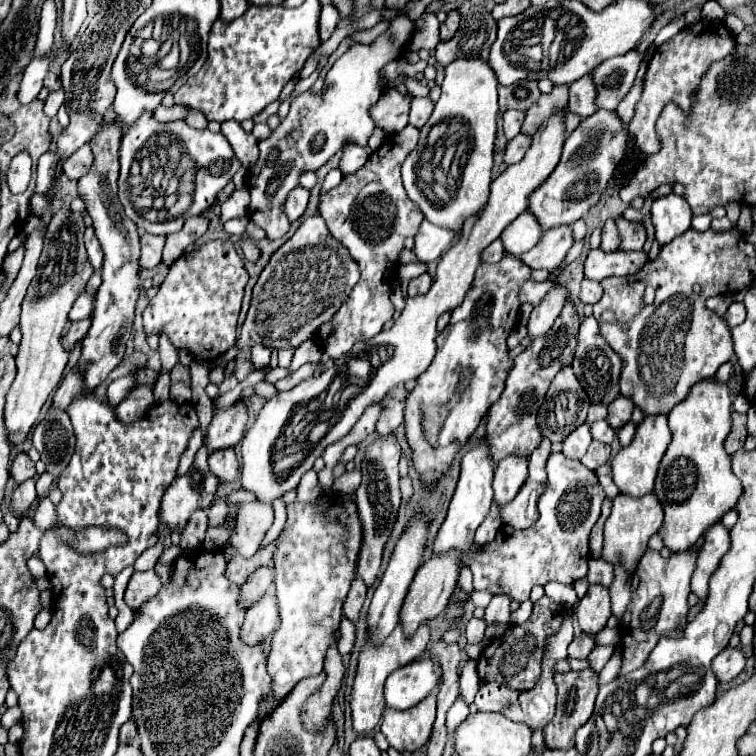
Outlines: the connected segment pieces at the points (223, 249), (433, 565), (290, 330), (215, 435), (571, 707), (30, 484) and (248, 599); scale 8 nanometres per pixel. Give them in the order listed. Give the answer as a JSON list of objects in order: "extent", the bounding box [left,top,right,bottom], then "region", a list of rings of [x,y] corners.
[{"extent":[143,241,249,361],"region":[[[209,241],[181,255],[169,269],[157,295],[143,313],[145,333],[167,333],[177,349],[189,349],[199,361],[215,361],[235,345],[243,289],[249,275],[231,241]]]},{"extent":[401,551,459,637],"region":[[[449,551],[445,555],[433,555],[429,561],[425,561],[419,571],[415,573],[415,579],[407,591],[405,603],[401,607],[401,627],[405,637],[413,637],[415,631],[435,619],[437,615],[441,615],[449,603],[449,595],[453,593],[453,587],[457,583],[457,575],[459,575],[459,555],[455,551]]]},{"extent":[239,215,357,349],"region":[[[313,215],[305,219],[295,235],[271,255],[271,261],[259,275],[247,319],[241,327],[239,347],[257,343],[269,349],[299,347],[317,333],[321,323],[331,319],[349,297],[357,279],[357,263],[351,261],[347,247],[329,235],[323,217]]]},{"extent":[205,401,247,453],"region":[[[237,401],[233,407],[217,411],[213,415],[211,425],[207,427],[207,437],[205,437],[205,447],[209,453],[235,447],[243,439],[243,429],[247,423],[247,411],[245,403]]]},{"extent":[543,669,597,749],"region":[[[593,669],[557,673],[555,681],[557,681],[557,711],[555,717],[549,721],[549,725],[543,729],[543,737],[549,749],[571,749],[575,745],[575,731],[581,725],[585,725],[593,713],[597,697],[597,673]]]},{"extent":[11,479,37,515],"region":[[[29,479],[29,481],[21,483],[21,485],[15,489],[15,493],[13,493],[13,497],[11,497],[11,509],[13,509],[17,515],[27,515],[29,509],[31,509],[31,505],[35,503],[35,499],[37,499],[35,481]]]},{"extent":[239,567,273,609],"region":[[[261,567],[255,573],[251,573],[243,587],[239,587],[239,607],[249,609],[253,603],[257,603],[267,587],[273,583],[273,567]]]}]

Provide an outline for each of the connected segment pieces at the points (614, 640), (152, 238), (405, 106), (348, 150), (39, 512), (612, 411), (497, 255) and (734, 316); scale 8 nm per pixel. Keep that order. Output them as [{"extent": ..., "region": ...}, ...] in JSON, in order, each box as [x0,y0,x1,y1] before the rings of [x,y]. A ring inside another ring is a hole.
[{"extent":[595,629,619,645],"region":[[[603,629],[597,637],[595,637],[597,645],[617,645],[619,643],[619,631],[617,629]]]},{"extent":[139,233,165,269],"region":[[[143,233],[141,235],[141,257],[139,257],[139,267],[143,269],[153,269],[161,263],[161,251],[165,245],[165,235],[151,235]]]},{"extent":[369,89,411,133],"region":[[[387,89],[375,107],[369,111],[375,127],[389,129],[393,133],[401,131],[407,125],[411,95],[401,95],[397,89]]]},{"extent":[339,141,369,175],"region":[[[345,141],[343,155],[341,155],[341,161],[339,161],[339,169],[345,175],[353,173],[353,171],[361,169],[367,159],[369,159],[369,149],[367,147],[361,147],[361,145],[353,143],[353,141]]]},{"extent":[33,497,56,530],"region":[[[46,497],[39,501],[34,511],[33,519],[35,525],[42,530],[49,529],[49,527],[56,523],[56,507],[49,498]]]},{"extent":[607,397,633,431],"region":[[[617,397],[611,405],[609,405],[609,415],[607,415],[607,423],[619,431],[625,423],[631,421],[631,411],[633,411],[633,403],[631,399],[625,399],[625,397]]]},{"extent":[481,239,505,263],"region":[[[495,239],[493,243],[489,243],[489,245],[483,249],[481,261],[485,261],[485,263],[497,263],[497,261],[501,261],[503,255],[505,255],[505,249],[501,247],[501,241]]]},{"extent":[725,303,745,327],"region":[[[731,303],[727,313],[725,313],[725,321],[729,327],[741,325],[745,321],[745,305],[743,303]]]}]

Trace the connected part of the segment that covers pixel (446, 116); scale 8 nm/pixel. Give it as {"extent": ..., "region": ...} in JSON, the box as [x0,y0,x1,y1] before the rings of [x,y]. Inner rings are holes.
{"extent":[401,59,499,235],"region":[[[455,59],[445,69],[447,69],[447,75],[445,75],[445,81],[441,85],[441,97],[435,103],[435,111],[433,111],[431,119],[421,129],[421,137],[419,137],[417,147],[409,153],[409,159],[405,159],[401,173],[403,173],[403,187],[409,195],[409,199],[421,209],[421,213],[431,223],[435,223],[443,229],[449,229],[455,235],[461,235],[463,223],[469,217],[479,215],[481,207],[485,207],[485,203],[489,201],[489,185],[491,185],[491,169],[493,169],[493,143],[495,143],[497,111],[499,111],[499,107],[497,107],[497,85],[499,83],[497,83],[491,67],[481,59]],[[431,133],[439,135],[437,143],[443,143],[443,157],[445,159],[449,159],[449,157],[455,159],[453,153],[445,155],[447,145],[459,145],[459,159],[465,159],[459,189],[457,189],[455,197],[443,207],[427,203],[427,197],[421,193],[421,189],[417,185],[419,173],[423,167],[423,159],[435,161],[437,171],[441,169],[439,159],[433,155],[433,151],[431,151],[431,157],[427,153]]]}

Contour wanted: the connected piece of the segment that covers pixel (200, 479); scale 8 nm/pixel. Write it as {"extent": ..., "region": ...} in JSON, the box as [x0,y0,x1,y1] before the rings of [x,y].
{"extent":[159,447,217,531],"region":[[[201,447],[191,469],[185,475],[179,475],[161,499],[159,515],[165,527],[169,531],[181,531],[195,509],[207,509],[213,503],[217,485],[217,479],[209,475],[207,451]]]}

